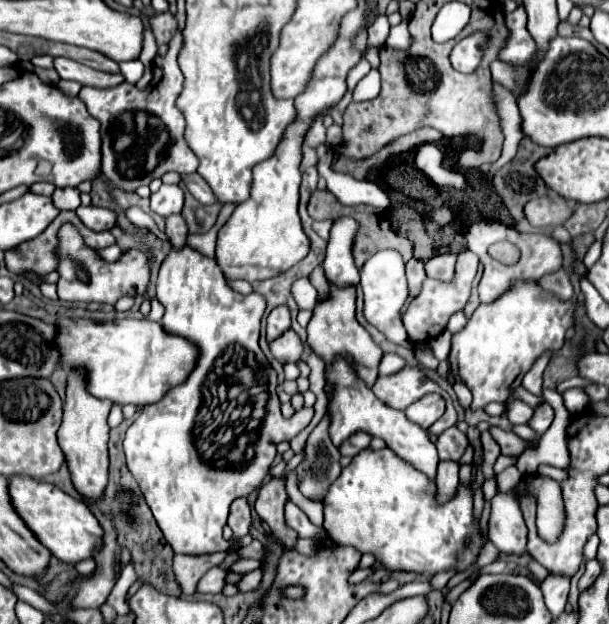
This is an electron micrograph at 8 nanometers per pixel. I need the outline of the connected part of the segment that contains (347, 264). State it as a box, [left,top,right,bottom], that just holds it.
[323,218,359,288]

